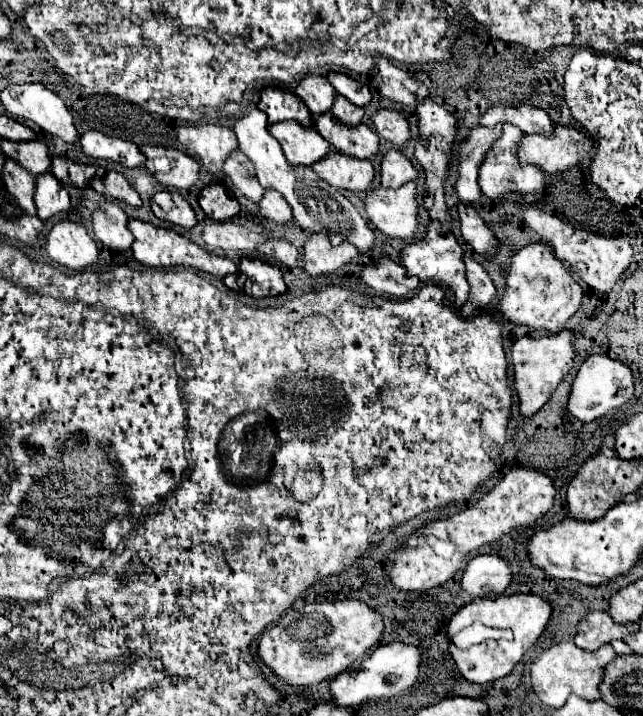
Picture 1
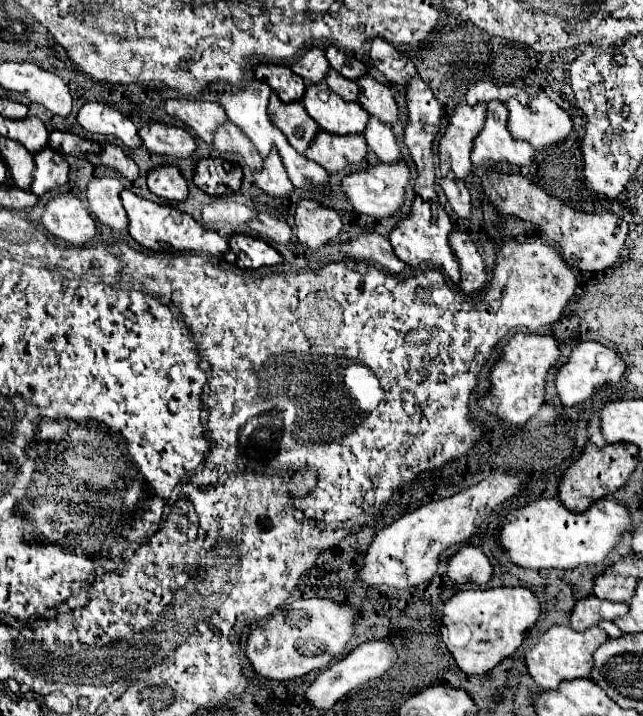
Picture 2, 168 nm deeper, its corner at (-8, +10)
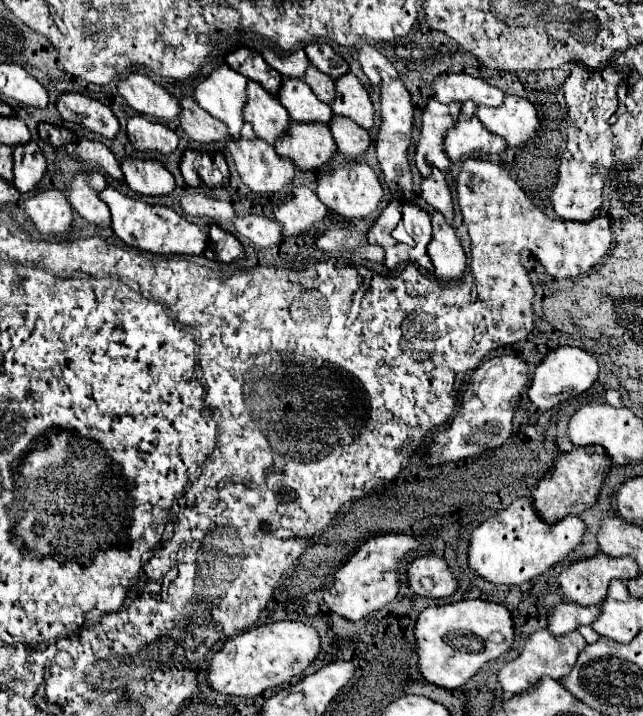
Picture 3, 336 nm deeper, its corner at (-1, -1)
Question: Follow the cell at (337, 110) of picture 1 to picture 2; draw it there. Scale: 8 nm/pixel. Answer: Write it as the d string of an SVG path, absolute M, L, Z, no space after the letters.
M332 67L328 69L328 73L326 73L326 85L336 93L336 95L340 95L344 101L356 101L356 97L358 97L358 85L354 83L354 81L350 81L350 79L346 79L346 77L342 77L338 71L334 71Z

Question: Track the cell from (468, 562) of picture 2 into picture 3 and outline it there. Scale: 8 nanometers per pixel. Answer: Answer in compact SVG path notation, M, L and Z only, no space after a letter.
M419 556L409 564L409 586L425 598L447 598L457 592L457 578L445 560Z

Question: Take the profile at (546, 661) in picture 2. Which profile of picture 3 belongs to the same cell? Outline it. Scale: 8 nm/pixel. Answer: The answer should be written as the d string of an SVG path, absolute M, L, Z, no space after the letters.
M547 628L543 630L537 630L535 634L531 634L525 642L525 648L523 652L513 660L509 662L507 666L503 666L499 670L499 684L503 686L503 692L505 696L509 694L521 694L521 692L529 692L529 688L537 688L541 676L549 676L553 680L563 680L571 670L573 670L573 664L579 656L579 652L583 652L587 646L585 638L575 630L575 632L569 632L565 636L553 636Z

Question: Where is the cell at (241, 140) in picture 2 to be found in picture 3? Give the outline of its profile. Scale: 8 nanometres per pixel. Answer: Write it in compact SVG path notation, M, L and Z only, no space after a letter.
M191 96L181 98L181 128L187 132L187 136L199 144L211 144L211 142L221 142L227 144L233 140L229 136L229 128L221 124L221 120L209 116Z

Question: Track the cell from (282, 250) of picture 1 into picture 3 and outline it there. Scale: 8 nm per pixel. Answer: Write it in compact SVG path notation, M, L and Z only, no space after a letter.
M241 216L235 218L235 228L241 236L247 236L249 240L253 240L255 244L261 246L271 246L275 244L279 238L279 224L271 222L269 218L261 218L261 216Z

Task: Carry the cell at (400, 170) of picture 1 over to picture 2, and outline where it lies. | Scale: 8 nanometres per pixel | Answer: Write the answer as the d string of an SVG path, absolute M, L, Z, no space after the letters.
M376 117L368 119L368 125L364 129L364 139L370 151L376 153L376 157L384 163L396 163L400 159L400 147L394 139L394 133L388 125L378 121Z

